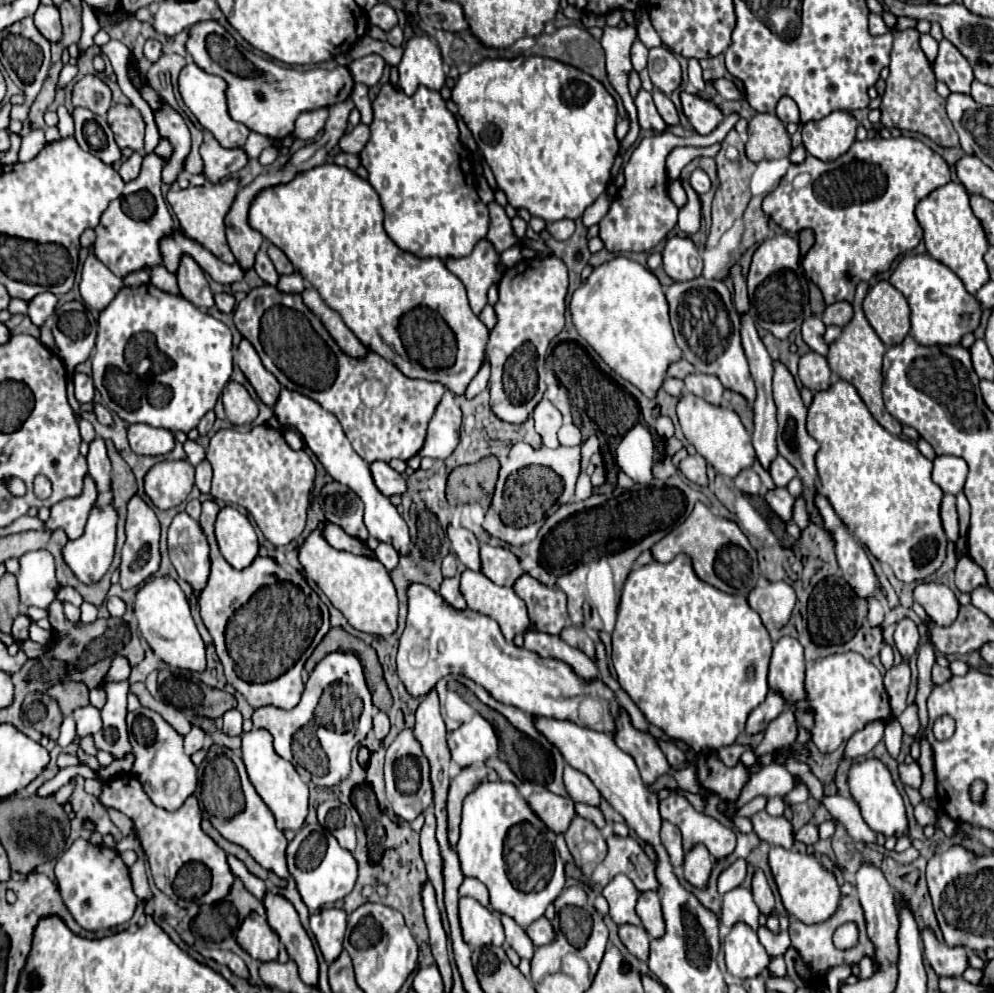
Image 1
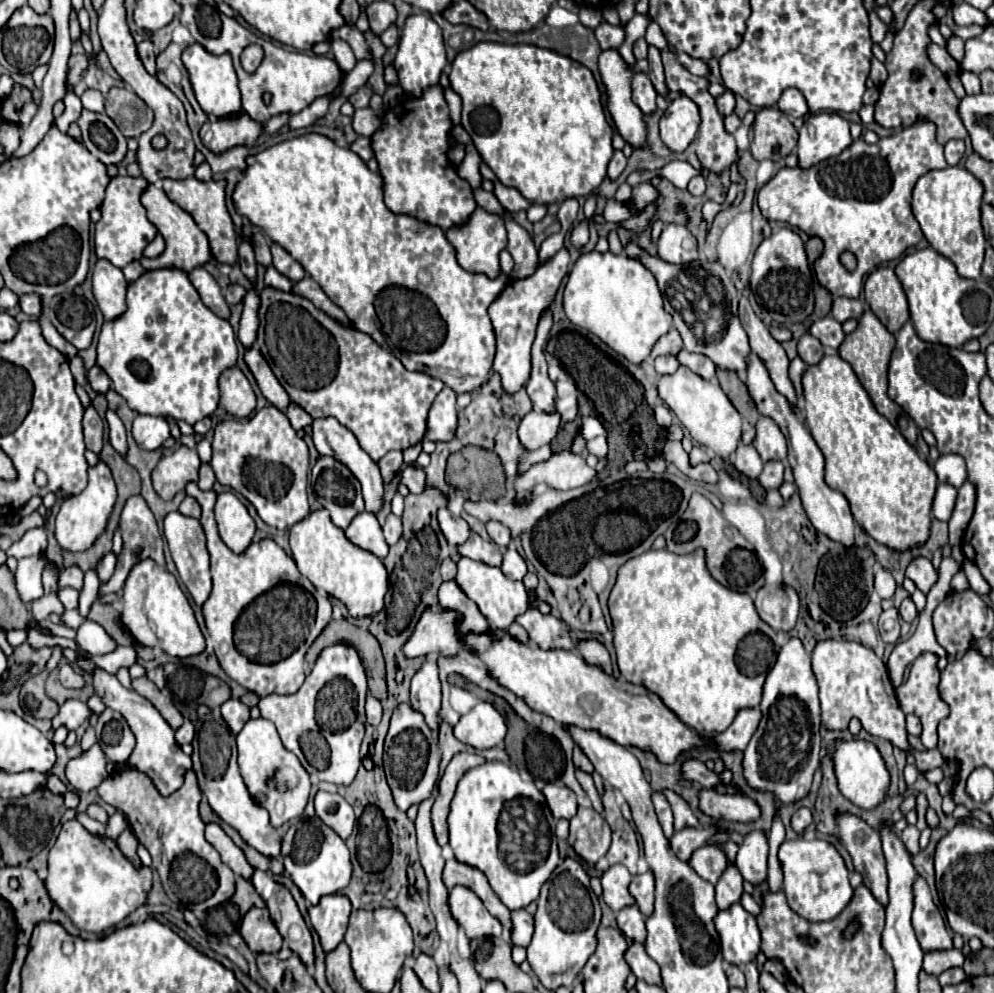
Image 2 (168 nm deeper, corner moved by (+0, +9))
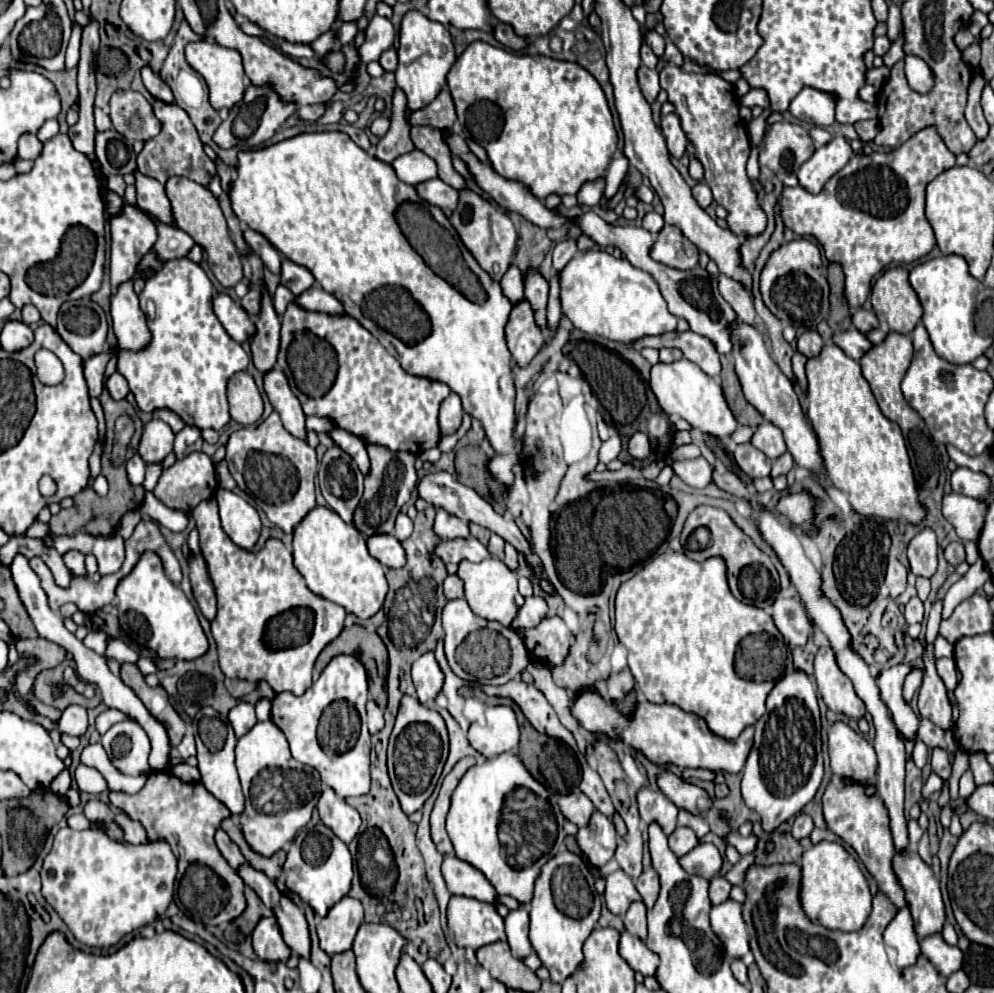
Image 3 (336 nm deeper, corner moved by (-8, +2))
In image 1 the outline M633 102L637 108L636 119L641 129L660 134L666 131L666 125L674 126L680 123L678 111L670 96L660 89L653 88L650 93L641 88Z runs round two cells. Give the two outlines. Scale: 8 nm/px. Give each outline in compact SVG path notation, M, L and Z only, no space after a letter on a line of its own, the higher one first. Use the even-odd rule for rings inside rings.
M639 89L637 96L633 98L633 102L635 102L635 108L637 108L636 119L641 129L654 131L658 134L666 131L666 123L655 107L652 92Z
M653 88L652 96L655 107L666 125L674 126L679 124L680 120L677 115L678 111L675 109L675 105L671 102L670 96L665 94L664 91L656 88Z

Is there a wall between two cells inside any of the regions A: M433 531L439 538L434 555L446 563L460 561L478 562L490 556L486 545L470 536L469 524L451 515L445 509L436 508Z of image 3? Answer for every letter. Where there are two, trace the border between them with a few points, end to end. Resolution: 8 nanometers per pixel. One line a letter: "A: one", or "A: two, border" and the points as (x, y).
A: two, border (470, 536), (451, 537), (440, 540)

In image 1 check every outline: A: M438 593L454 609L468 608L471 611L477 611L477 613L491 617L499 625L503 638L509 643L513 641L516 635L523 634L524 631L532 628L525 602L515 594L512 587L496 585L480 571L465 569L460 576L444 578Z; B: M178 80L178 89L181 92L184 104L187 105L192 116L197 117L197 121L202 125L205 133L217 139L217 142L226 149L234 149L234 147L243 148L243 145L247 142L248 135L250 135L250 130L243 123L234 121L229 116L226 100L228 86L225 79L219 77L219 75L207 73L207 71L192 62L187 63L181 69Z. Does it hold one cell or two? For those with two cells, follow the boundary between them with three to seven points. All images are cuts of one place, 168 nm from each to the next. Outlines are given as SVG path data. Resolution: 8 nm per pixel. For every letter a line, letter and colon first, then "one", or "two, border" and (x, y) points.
A: two, border (459, 576), (459, 589), (467, 607)
B: one

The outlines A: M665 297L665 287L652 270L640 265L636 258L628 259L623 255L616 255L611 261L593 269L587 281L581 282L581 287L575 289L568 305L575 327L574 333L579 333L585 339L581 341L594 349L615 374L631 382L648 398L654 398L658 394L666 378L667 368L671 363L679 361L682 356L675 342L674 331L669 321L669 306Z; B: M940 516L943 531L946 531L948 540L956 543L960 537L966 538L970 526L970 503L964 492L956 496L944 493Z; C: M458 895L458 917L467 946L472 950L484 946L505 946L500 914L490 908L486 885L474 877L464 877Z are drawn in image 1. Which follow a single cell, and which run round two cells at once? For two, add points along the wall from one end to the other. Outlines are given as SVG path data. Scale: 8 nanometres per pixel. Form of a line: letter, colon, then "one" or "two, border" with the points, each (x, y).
A: one
B: two, border (956, 496), (955, 510), (960, 536)
C: two, border (460, 897), (464, 895), (471, 896), (489, 908)

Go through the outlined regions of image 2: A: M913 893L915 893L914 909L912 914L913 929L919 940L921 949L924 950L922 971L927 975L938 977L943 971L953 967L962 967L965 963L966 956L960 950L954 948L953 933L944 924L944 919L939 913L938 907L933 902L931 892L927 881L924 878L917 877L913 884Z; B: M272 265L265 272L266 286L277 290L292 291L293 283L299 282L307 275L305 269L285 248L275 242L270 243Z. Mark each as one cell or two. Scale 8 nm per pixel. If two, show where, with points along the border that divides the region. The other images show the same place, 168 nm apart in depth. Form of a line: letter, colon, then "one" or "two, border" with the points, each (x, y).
A: two, border (953, 946), (951, 949), (924, 953)
B: two, border (272, 264), (283, 273), (294, 282)

